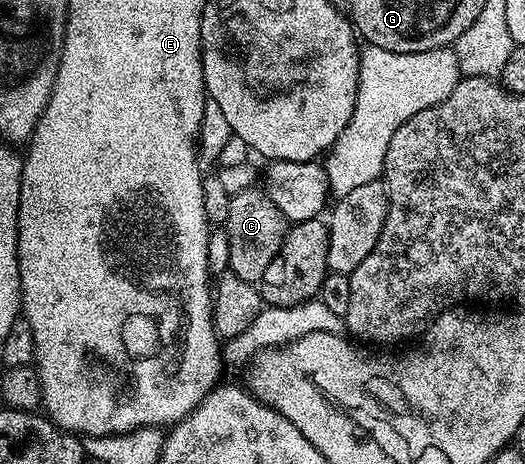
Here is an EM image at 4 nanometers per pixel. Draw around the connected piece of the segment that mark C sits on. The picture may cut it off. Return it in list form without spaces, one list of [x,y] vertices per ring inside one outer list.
[[[253,186],[231,195],[228,218],[224,225],[228,244],[231,247],[229,271],[234,272],[236,278],[244,278],[244,282],[258,284],[268,262],[276,258],[286,237],[287,227],[286,217],[276,208],[276,204],[266,196],[261,187]]]

